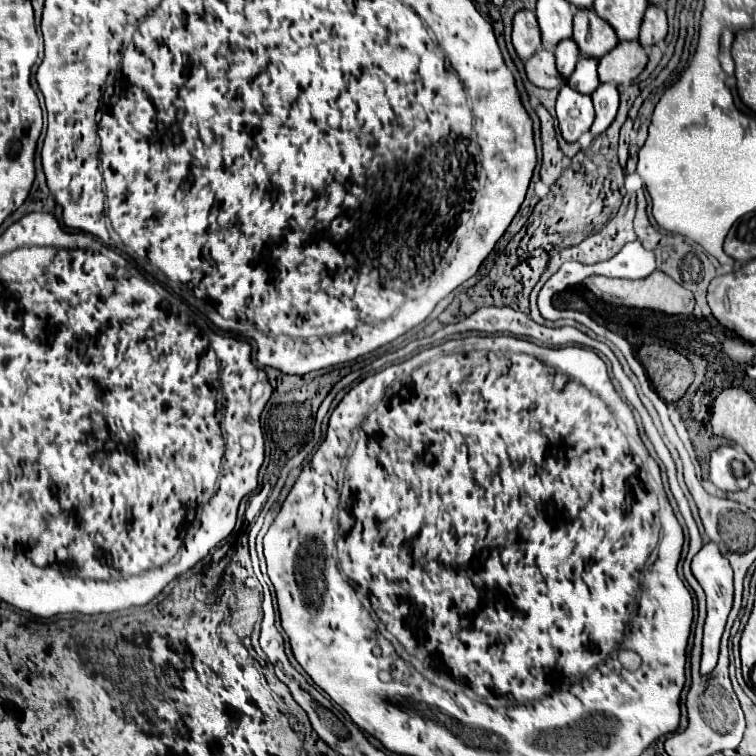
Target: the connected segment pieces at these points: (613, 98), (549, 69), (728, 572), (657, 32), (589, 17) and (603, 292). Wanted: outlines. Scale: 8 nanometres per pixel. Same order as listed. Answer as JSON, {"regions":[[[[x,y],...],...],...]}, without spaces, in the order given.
{"regions":[[[[605,82],[591,94],[591,98],[595,104],[595,122],[591,126],[591,136],[597,136],[607,130],[609,124],[615,120],[619,108],[619,92],[613,82]]],[[[539,50],[525,62],[525,72],[529,80],[539,88],[563,88],[567,86],[565,78],[559,78],[559,70],[555,66],[555,54],[551,50]]],[[[709,542],[705,544],[699,554],[693,558],[691,562],[691,570],[693,576],[701,582],[701,588],[707,594],[707,620],[705,620],[705,636],[703,636],[703,656],[701,656],[701,674],[709,674],[715,664],[717,664],[717,656],[719,656],[719,642],[725,630],[725,622],[727,616],[731,612],[733,606],[733,570],[729,566],[729,562],[719,554],[719,548]]],[[[649,6],[641,24],[639,42],[643,42],[645,48],[651,48],[665,36],[667,36],[667,12],[659,6]]],[[[577,10],[573,18],[573,38],[581,56],[601,58],[605,52],[617,46],[617,34],[609,22],[603,22],[595,10]]],[[[655,270],[647,278],[641,280],[623,280],[623,278],[607,278],[607,276],[589,276],[583,282],[595,296],[599,296],[605,302],[617,304],[617,306],[633,306],[633,308],[649,308],[649,310],[661,310],[665,314],[691,314],[695,308],[695,298],[691,290],[679,286],[675,280],[671,280],[661,270]]]]}

